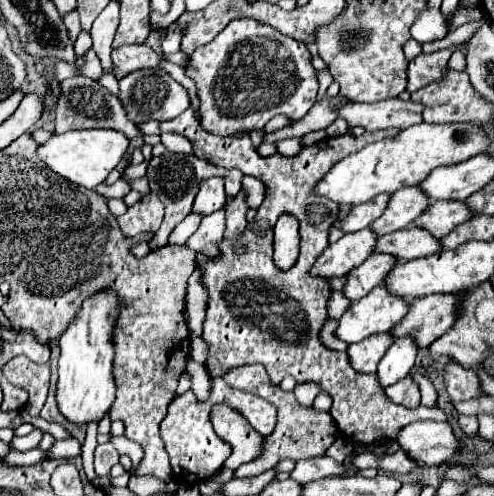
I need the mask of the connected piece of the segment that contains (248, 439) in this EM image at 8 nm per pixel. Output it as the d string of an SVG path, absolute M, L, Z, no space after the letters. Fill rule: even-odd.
M216 404L210 412L210 420L216 434L232 446L232 456L224 464L226 468L236 470L262 454L264 436L260 436L240 412L232 410L230 406Z

